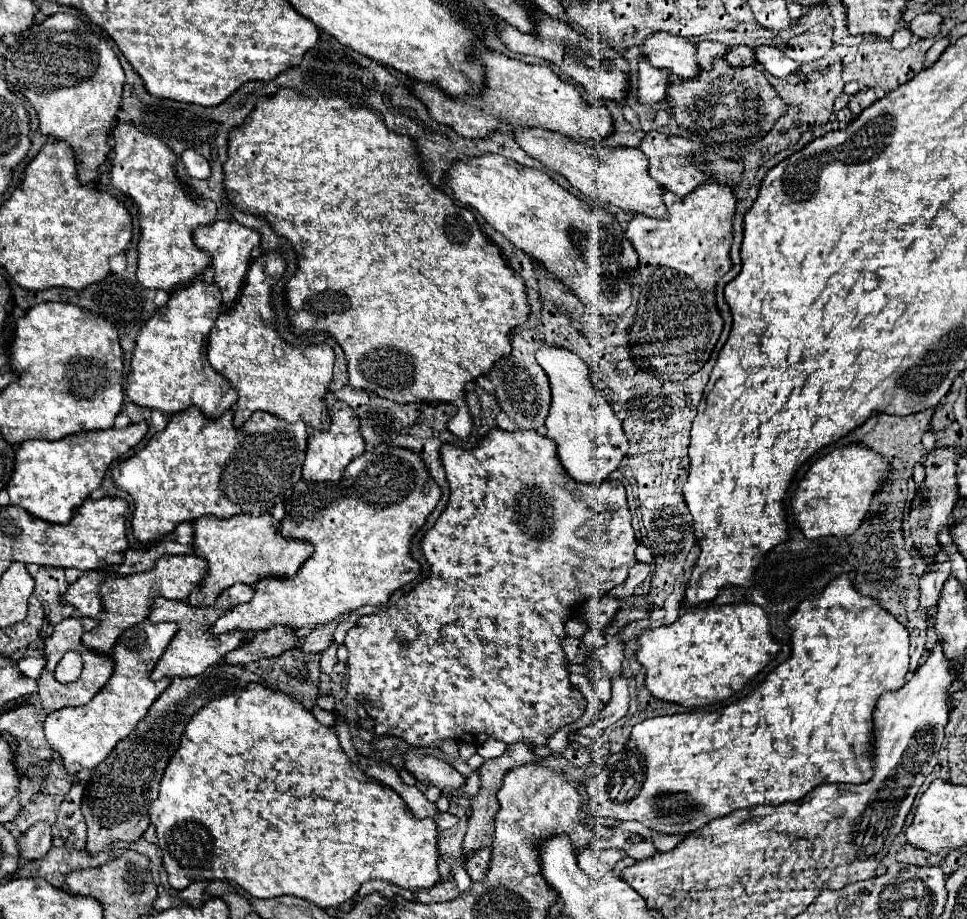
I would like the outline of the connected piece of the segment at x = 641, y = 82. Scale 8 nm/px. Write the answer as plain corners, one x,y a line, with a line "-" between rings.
640,59
640,77
638,77
638,99
640,103
658,103
666,97
668,77
672,71
656,69
646,59

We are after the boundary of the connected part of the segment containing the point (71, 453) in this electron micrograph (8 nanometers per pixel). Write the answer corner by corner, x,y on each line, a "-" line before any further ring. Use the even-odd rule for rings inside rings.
142,421
122,429
92,431
60,441
24,441
16,451
16,469
6,487
10,503
24,507
28,513
48,523
68,523
88,495
100,487
108,465
138,445
146,429
148,425

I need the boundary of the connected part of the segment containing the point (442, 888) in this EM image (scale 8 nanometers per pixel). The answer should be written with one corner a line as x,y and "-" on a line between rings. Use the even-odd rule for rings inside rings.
450,877
448,881
440,881
432,889
422,889
418,891
418,901
420,903
438,903
438,901
450,901
460,895
456,881

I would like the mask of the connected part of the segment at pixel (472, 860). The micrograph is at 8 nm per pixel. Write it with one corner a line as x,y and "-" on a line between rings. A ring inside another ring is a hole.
482,847
464,859
464,867
472,881
480,881
480,877
484,877
484,873
488,871
488,861
490,861
490,847

